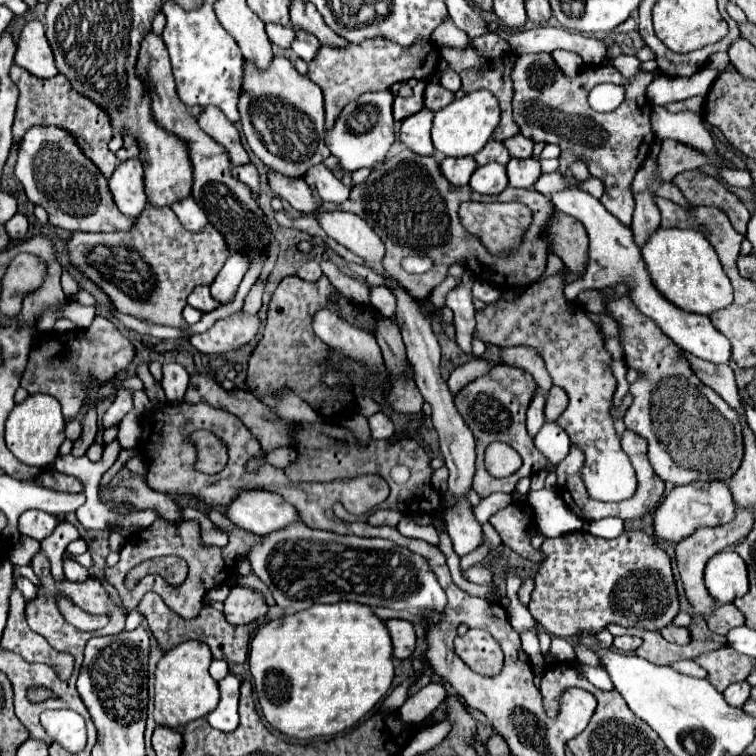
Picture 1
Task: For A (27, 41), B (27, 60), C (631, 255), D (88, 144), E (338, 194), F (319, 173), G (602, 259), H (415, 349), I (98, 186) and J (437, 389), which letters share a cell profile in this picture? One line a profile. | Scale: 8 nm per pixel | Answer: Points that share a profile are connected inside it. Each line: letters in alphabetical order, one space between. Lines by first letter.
A B
C G
D
E F
H J
I

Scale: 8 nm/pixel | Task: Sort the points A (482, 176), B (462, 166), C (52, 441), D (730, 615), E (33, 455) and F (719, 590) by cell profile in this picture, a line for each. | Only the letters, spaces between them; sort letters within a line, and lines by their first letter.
A
B
C E
D
F

